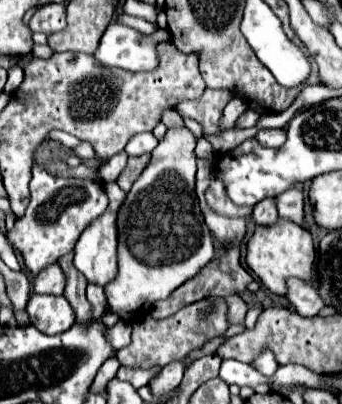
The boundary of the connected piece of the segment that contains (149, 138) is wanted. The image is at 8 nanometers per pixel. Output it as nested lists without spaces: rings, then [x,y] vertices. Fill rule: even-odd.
[[[137,133],[129,139],[125,151],[127,155],[143,155],[143,153],[151,153],[157,147],[157,139],[153,133]]]

